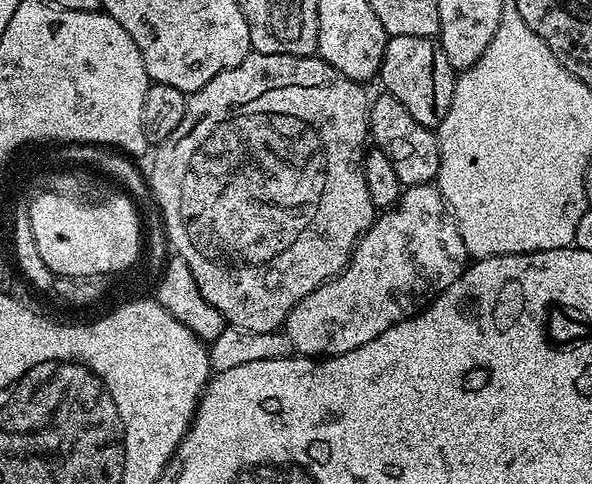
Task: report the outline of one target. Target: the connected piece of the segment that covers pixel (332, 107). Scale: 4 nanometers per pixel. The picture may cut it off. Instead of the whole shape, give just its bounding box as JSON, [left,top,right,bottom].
[147,52,375,332]

